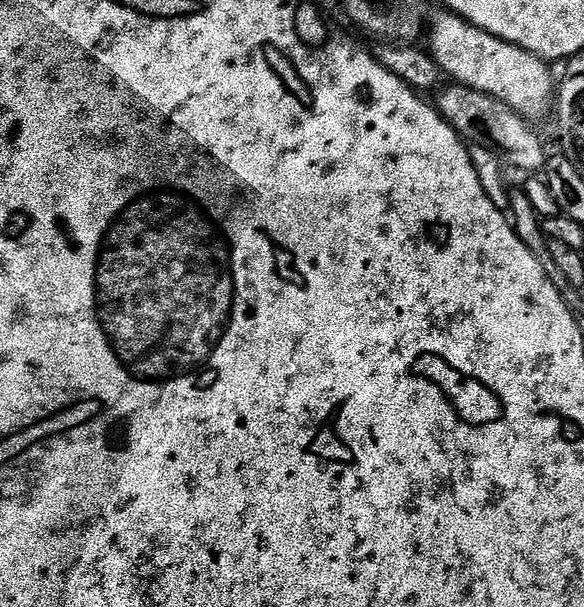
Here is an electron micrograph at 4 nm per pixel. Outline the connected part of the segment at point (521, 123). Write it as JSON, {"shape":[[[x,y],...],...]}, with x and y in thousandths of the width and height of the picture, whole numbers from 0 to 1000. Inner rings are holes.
{"shape":[[[791,140],[760,142],[750,152],[748,181],[759,198],[801,237],[827,241],[854,259],[863,270],[877,269],[889,282],[928,283],[937,273],[940,249],[930,244],[930,229],[911,204],[856,163],[827,150]],[[760,148],[760,150],[759,150]],[[759,150],[759,152],[757,152]]]}

